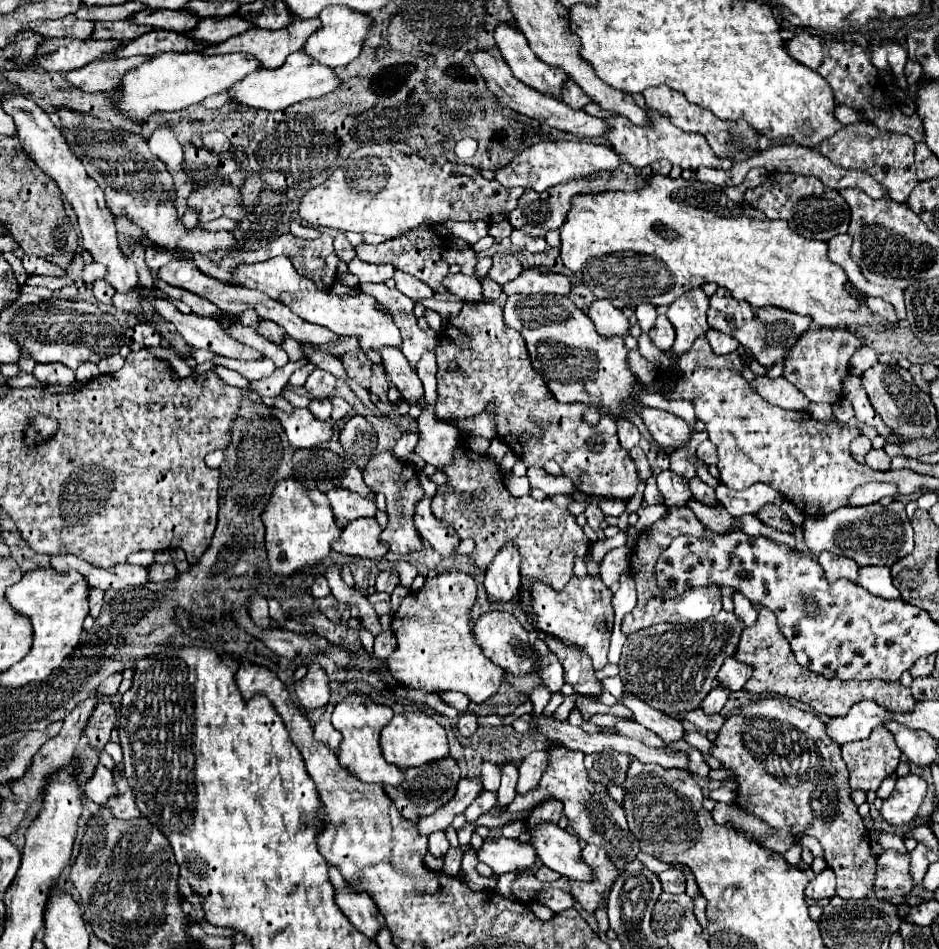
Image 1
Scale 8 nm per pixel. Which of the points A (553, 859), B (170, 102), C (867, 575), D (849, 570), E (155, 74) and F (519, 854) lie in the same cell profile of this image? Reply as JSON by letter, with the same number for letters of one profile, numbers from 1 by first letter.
{"A":1,"B":2,"C":3,"D":4,"E":2,"F":5}

